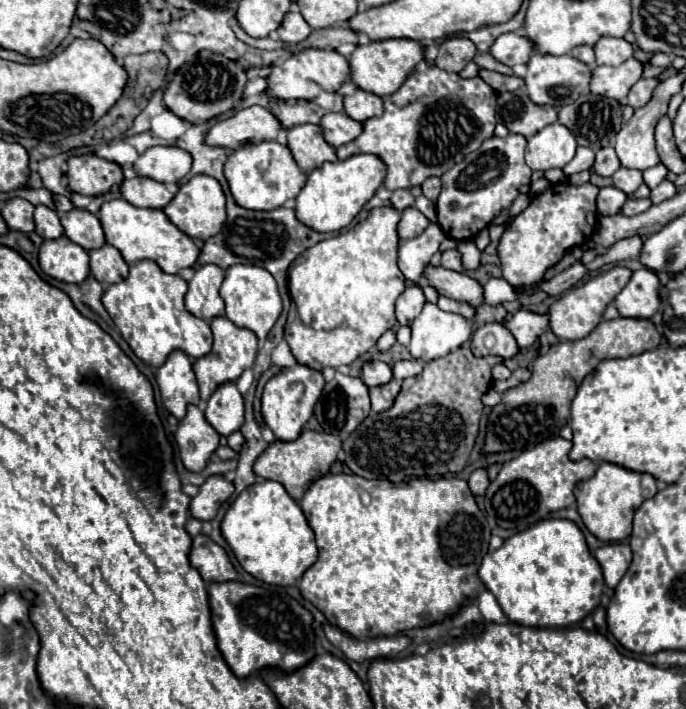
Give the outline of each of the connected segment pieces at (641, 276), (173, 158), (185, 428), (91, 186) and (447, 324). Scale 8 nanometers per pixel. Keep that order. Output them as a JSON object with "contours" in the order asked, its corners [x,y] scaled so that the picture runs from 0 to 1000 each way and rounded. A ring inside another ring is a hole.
{"contours":[[[[946,378],[926,381],[914,403],[897,420],[897,432],[905,446],[914,449],[949,449],[964,437],[964,398]]],[[[223,206],[211,212],[197,234],[203,248],[223,251],[229,257],[261,257],[278,234],[276,214],[258,206]]],[[[273,573],[273,587],[261,595],[255,621],[261,643],[273,663],[293,666],[308,640],[319,632],[319,609],[302,595],[299,581],[290,573]]],[[[138,217],[101,223],[101,265],[112,274],[144,276],[162,268],[162,262],[179,257],[179,240],[168,228],[144,223]]],[[[625,426],[599,454],[599,465],[596,496],[602,505],[620,511],[652,502],[687,477],[687,454],[681,449],[649,440]]]]}

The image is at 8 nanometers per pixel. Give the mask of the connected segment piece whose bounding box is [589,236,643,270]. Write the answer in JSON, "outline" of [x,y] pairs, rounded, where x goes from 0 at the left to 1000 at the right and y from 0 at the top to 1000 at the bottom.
{"outline":[[[929,333],[929,336],[905,339],[905,341],[899,341],[899,347],[894,347],[894,353],[882,353],[882,358],[876,358],[873,364],[867,364],[859,378],[862,378],[862,381],[870,381],[870,378],[876,378],[879,372],[891,372],[891,370],[899,370],[899,367],[931,364],[934,350],[937,350],[937,341],[934,341],[931,333]]]}

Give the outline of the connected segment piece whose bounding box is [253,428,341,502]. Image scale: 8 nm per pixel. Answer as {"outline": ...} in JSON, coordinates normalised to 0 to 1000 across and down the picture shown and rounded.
{"outline":[[[442,606],[439,615],[430,623],[398,623],[372,652],[369,663],[375,671],[389,674],[389,677],[401,677],[407,683],[415,685],[415,691],[421,694],[421,700],[430,708],[439,708],[445,700],[448,685],[474,671],[485,652],[491,649],[491,640],[497,638],[497,618],[488,612],[477,612],[477,609],[456,609],[456,606]]]}

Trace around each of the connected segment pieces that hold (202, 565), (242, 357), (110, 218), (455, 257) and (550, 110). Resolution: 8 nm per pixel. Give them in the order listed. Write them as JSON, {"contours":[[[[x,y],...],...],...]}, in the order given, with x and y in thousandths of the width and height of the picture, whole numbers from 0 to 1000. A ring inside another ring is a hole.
{"contours":[[[[287,753],[278,759],[276,793],[290,804],[296,818],[305,821],[331,821],[345,818],[345,807],[331,784],[331,779],[316,770],[305,756]]],[[[322,446],[322,449],[313,449],[308,454],[308,465],[310,465],[310,494],[284,508],[281,513],[281,522],[287,528],[287,539],[290,539],[290,553],[293,553],[293,564],[302,567],[305,559],[313,553],[313,547],[325,539],[334,539],[334,536],[345,536],[354,522],[366,519],[369,511],[372,511],[372,502],[375,502],[375,474],[366,468],[366,465],[357,465],[357,463],[345,463],[334,449]]],[[[162,282],[153,285],[144,296],[144,310],[153,324],[156,344],[168,347],[176,361],[191,372],[200,367],[226,367],[232,378],[243,386],[258,386],[267,378],[281,378],[290,358],[293,344],[273,330],[267,330],[243,305],[238,296],[217,296],[217,293],[200,293],[188,288],[185,282]]],[[[649,353],[646,361],[643,361],[643,375],[655,378],[655,381],[663,381],[663,384],[678,384],[672,358],[666,353]]],[[[765,124],[751,130],[733,130],[724,138],[724,169],[765,195],[774,195],[794,178],[812,172],[806,150],[783,150]]]]}

